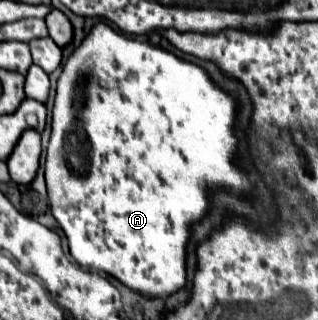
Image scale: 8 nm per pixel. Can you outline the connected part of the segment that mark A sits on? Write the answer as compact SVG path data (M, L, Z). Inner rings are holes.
M103 22L93 26L93 30L87 34L87 38L81 42L81 46L69 56L69 60L65 62L63 72L59 76L57 96L55 96L55 106L53 106L51 140L47 146L47 162L45 162L48 205L55 220L63 228L67 242L69 242L69 252L79 262L79 266L89 268L89 270L97 270L97 272L105 272L109 276L121 280L125 286L133 288L135 292L139 292L143 296L151 296L151 298L165 298L173 290L185 286L185 258L189 224L203 218L205 210L209 208L207 198L205 198L205 188L223 186L223 188L235 190L239 194L251 190L251 182L249 182L247 174L241 172L233 164L233 156L237 152L237 136L233 132L233 124L235 124L235 100L231 96L227 96L223 90L217 90L211 84L211 80L207 78L207 72L203 68L199 68L193 62L185 62L171 52L165 52L165 50L155 48L151 44L133 40ZM191 102L201 108L185 108ZM155 146L157 148L167 146L167 154L147 154L147 150L151 150Z

